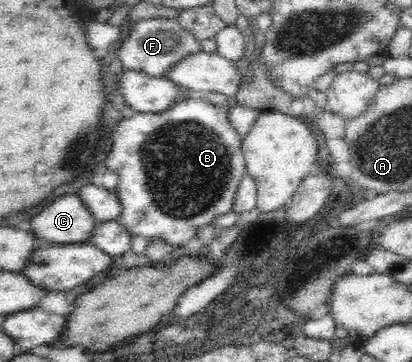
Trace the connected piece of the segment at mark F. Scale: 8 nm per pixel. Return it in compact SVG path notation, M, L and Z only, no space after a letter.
M154 18L134 21L128 27L128 36L123 36L117 50L117 59L124 70L142 72L149 77L161 77L178 63L182 57L200 51L200 41L192 32L188 32L176 24L176 19Z

